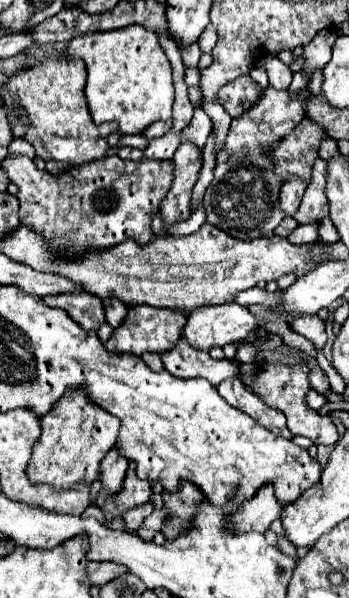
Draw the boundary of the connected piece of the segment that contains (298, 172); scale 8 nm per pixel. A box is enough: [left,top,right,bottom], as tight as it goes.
[271,118,325,182]

